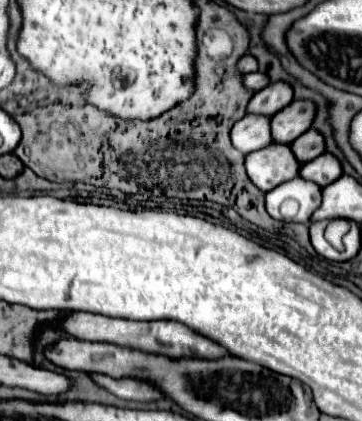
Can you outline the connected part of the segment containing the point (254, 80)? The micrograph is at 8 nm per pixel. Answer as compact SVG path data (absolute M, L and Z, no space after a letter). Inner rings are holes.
M257 71L243 75L241 81L243 81L243 85L245 85L249 91L261 91L263 87L269 85L269 77L263 75L263 73L257 73Z

